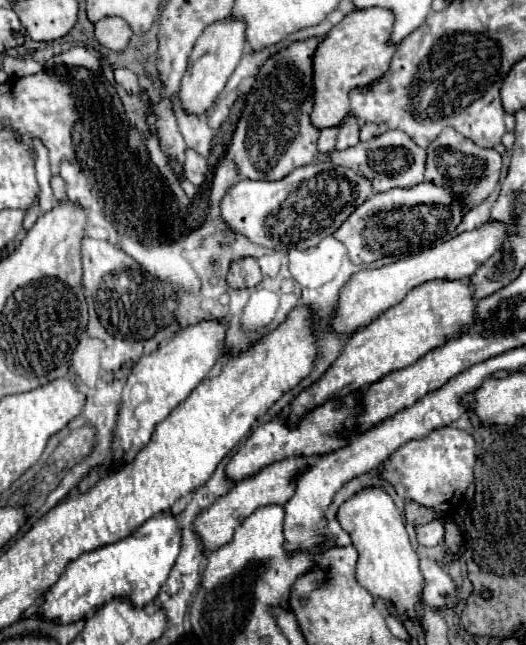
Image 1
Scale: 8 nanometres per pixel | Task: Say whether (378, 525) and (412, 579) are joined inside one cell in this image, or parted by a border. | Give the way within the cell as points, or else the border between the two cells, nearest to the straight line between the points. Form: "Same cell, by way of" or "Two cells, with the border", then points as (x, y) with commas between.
Same cell, by way of (391, 552)

